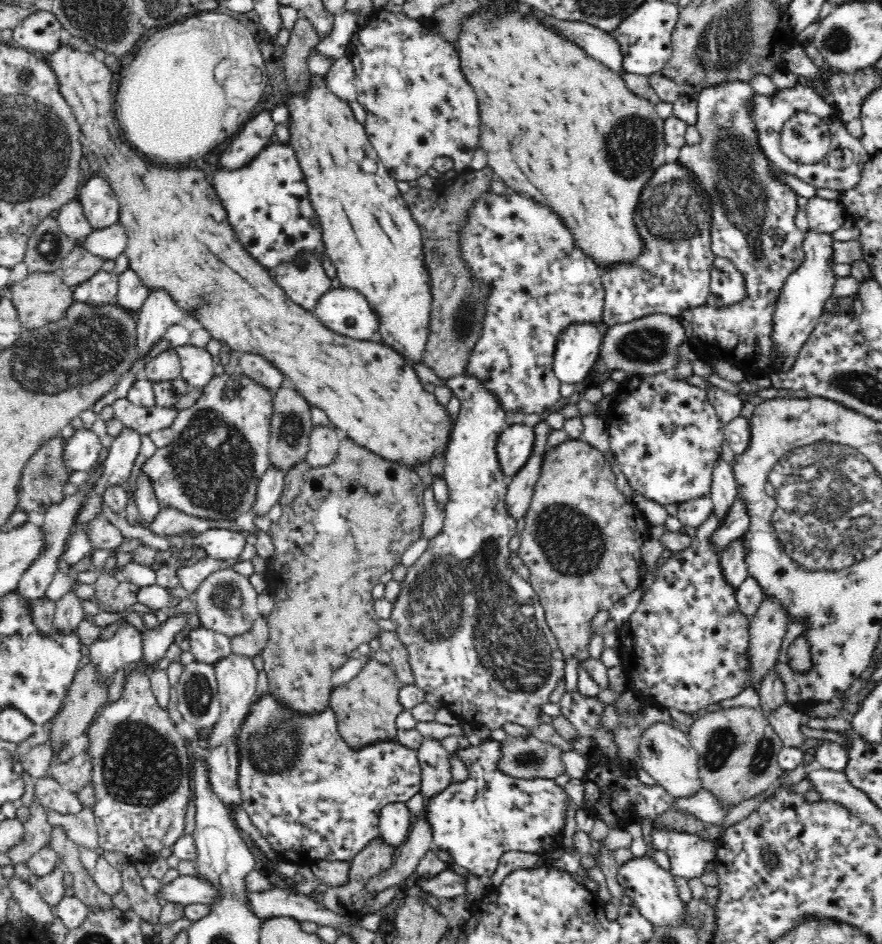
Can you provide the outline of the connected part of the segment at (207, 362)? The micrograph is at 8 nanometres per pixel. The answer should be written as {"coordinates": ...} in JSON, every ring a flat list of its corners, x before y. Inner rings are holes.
{"coordinates":[[185,345,177,348,181,361,180,377,197,389,204,389,215,377,212,356,205,348]]}

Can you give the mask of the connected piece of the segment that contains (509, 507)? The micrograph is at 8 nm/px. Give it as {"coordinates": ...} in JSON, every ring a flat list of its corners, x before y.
{"coordinates":[[546,419,541,420,534,426,536,433,536,444,534,452,529,458,527,464,507,483,507,493,504,499,507,515,513,518,515,522,520,522,525,518,530,501,532,500,533,488,536,480,540,476,540,466,544,460,544,453,547,432,552,429,548,426]]}

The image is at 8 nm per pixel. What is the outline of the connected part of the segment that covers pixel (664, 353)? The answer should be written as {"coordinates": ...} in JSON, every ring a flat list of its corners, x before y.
{"coordinates":[[649,314,636,321,617,325,610,329,603,329,604,338,600,351,600,358,594,366,590,376,586,378,588,383,592,375,599,376,606,368,616,370,622,368,629,376,637,376,643,373,650,376,658,373,666,373,674,378,674,366,676,366,676,350,680,343,687,342,684,326,679,318,669,314]]}

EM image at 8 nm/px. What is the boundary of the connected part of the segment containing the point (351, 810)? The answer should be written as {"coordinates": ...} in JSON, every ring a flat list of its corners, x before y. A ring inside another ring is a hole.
{"coordinates":[[271,694,256,699,250,708,250,714,240,730,236,730,234,740,240,741,240,766,238,772,238,786,241,790,242,802,240,806,248,813,252,826,260,832,262,838,272,847,276,858,281,863,289,863,293,866,314,867,318,861,350,861,356,854,366,849,379,837,379,818,381,811,388,804,405,804,420,792,422,773,420,761,417,758,417,751,406,748,398,742,376,742,370,746,364,746,360,750,352,750,340,736,337,729,337,720,331,708,326,708,314,716,300,716,295,712,289,712,281,706,277,706]]}

